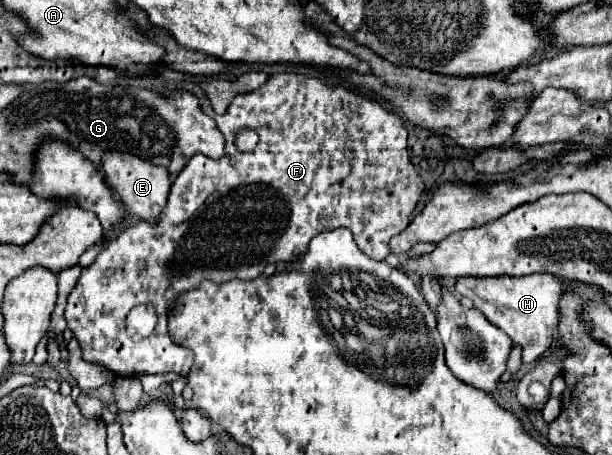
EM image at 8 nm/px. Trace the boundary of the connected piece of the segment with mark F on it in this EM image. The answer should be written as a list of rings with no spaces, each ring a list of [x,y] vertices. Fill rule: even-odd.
[[[276,72],[270,74],[266,84],[260,88],[236,94],[224,116],[218,116],[212,106],[202,108],[216,120],[218,130],[226,138],[224,158],[212,160],[202,154],[190,158],[172,182],[164,216],[154,224],[140,220],[138,224],[122,230],[116,240],[110,240],[102,248],[94,264],[82,270],[74,290],[68,296],[64,316],[68,328],[82,346],[84,360],[102,364],[118,376],[138,372],[188,374],[192,366],[192,352],[174,344],[168,336],[168,308],[172,300],[176,300],[176,294],[196,288],[202,280],[218,284],[234,278],[252,280],[260,276],[272,260],[298,260],[308,250],[312,236],[336,228],[348,228],[354,242],[366,256],[372,260],[384,260],[390,254],[390,238],[400,234],[410,224],[410,216],[420,194],[424,192],[424,182],[410,160],[406,144],[408,132],[402,116],[394,110],[386,110],[384,104],[372,96],[348,90],[342,84],[332,84],[324,76]],[[244,124],[256,124],[256,132],[260,136],[252,152],[240,152],[234,144],[234,132]],[[138,304],[152,304],[158,314],[158,324],[154,336],[130,340],[126,332],[126,316]]]

